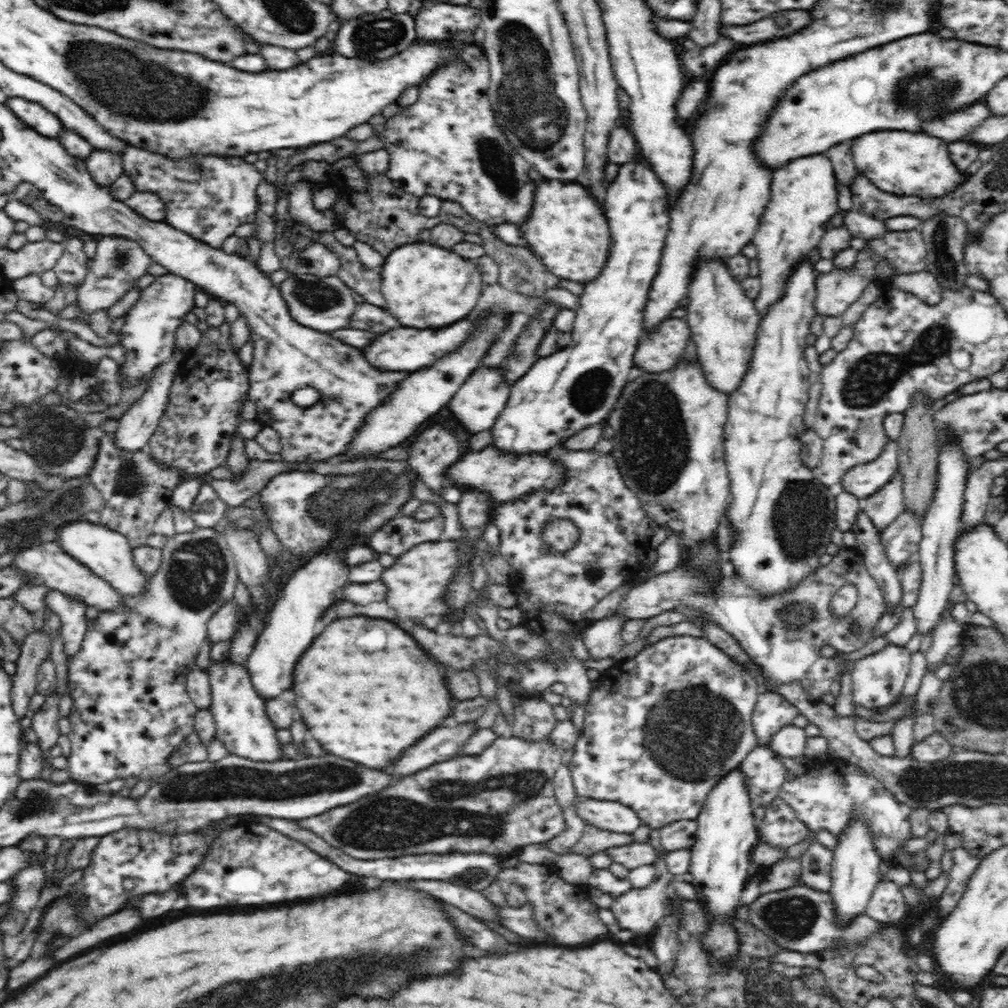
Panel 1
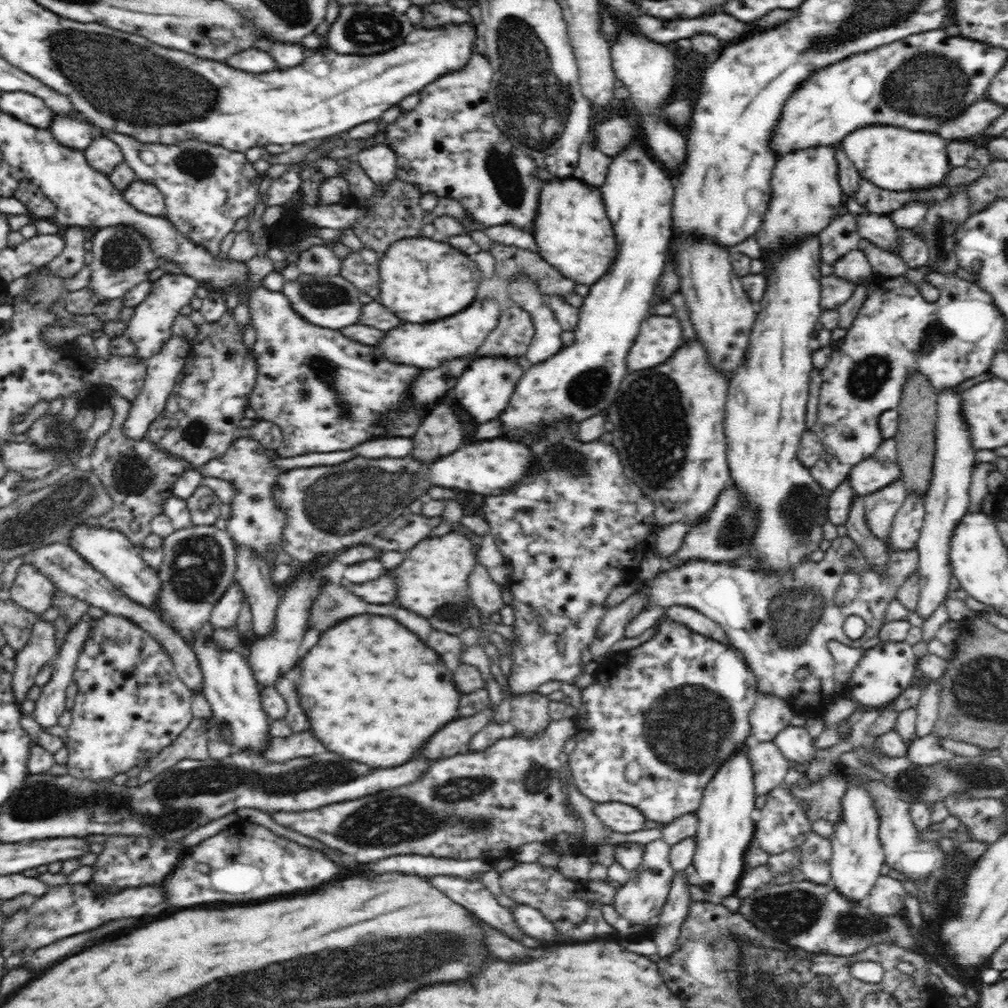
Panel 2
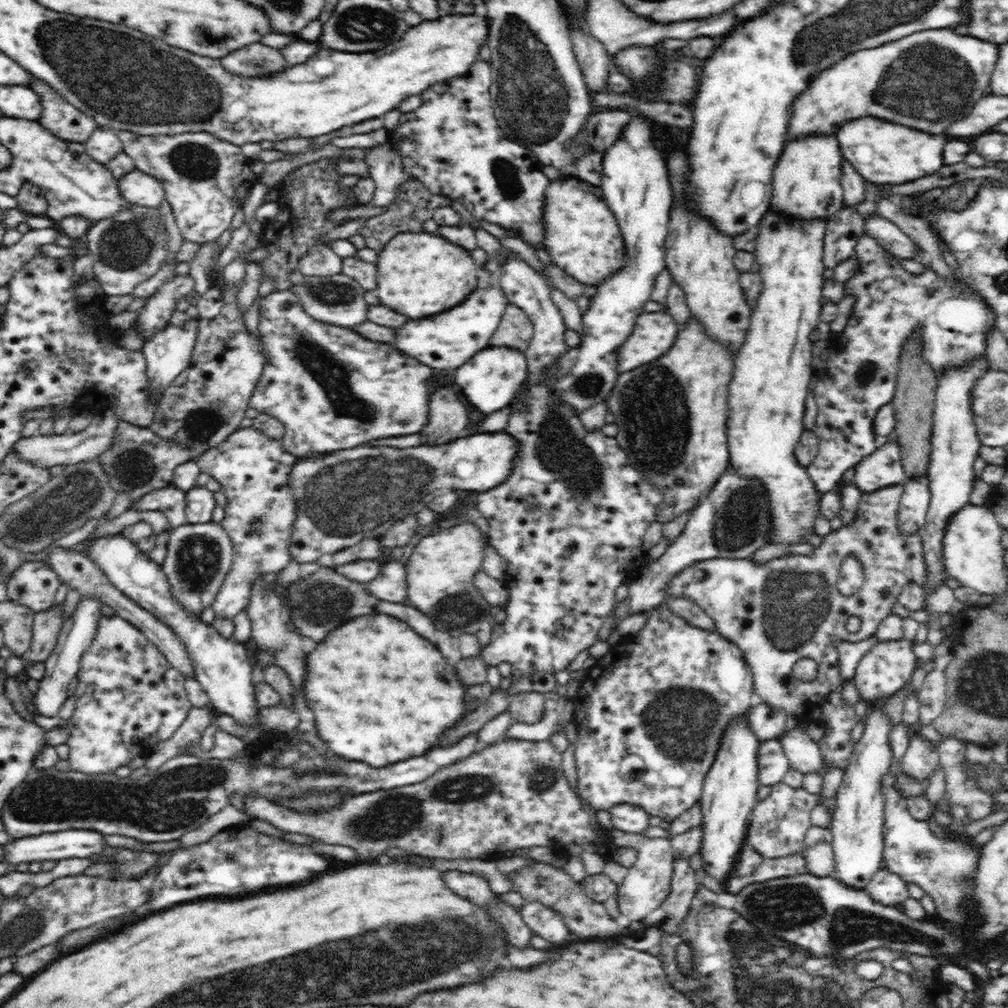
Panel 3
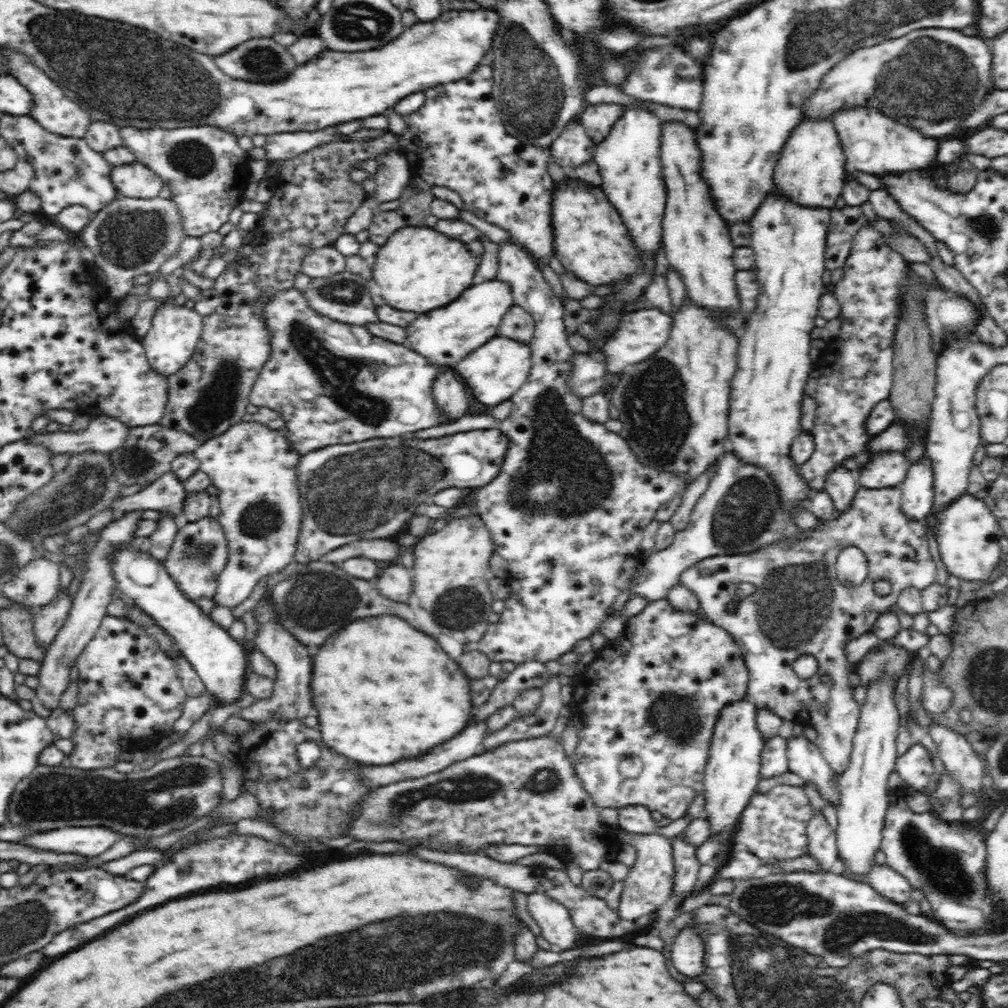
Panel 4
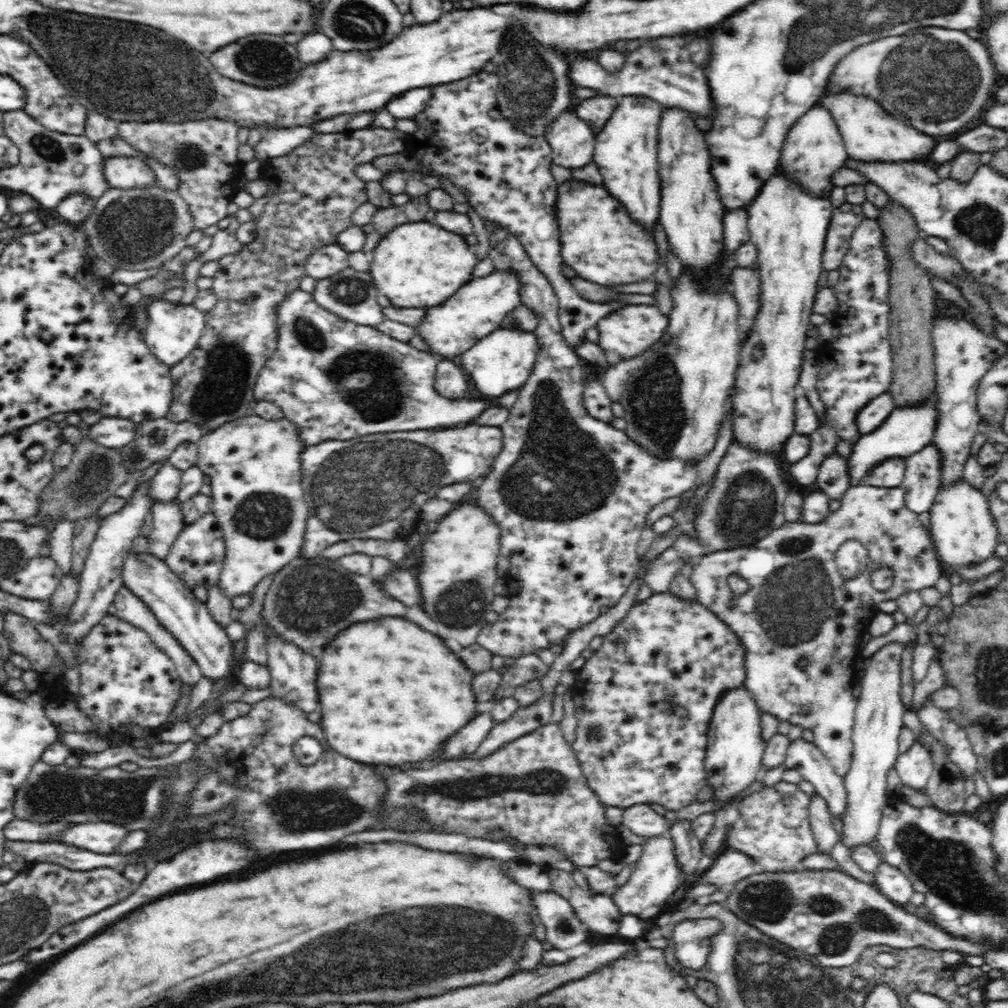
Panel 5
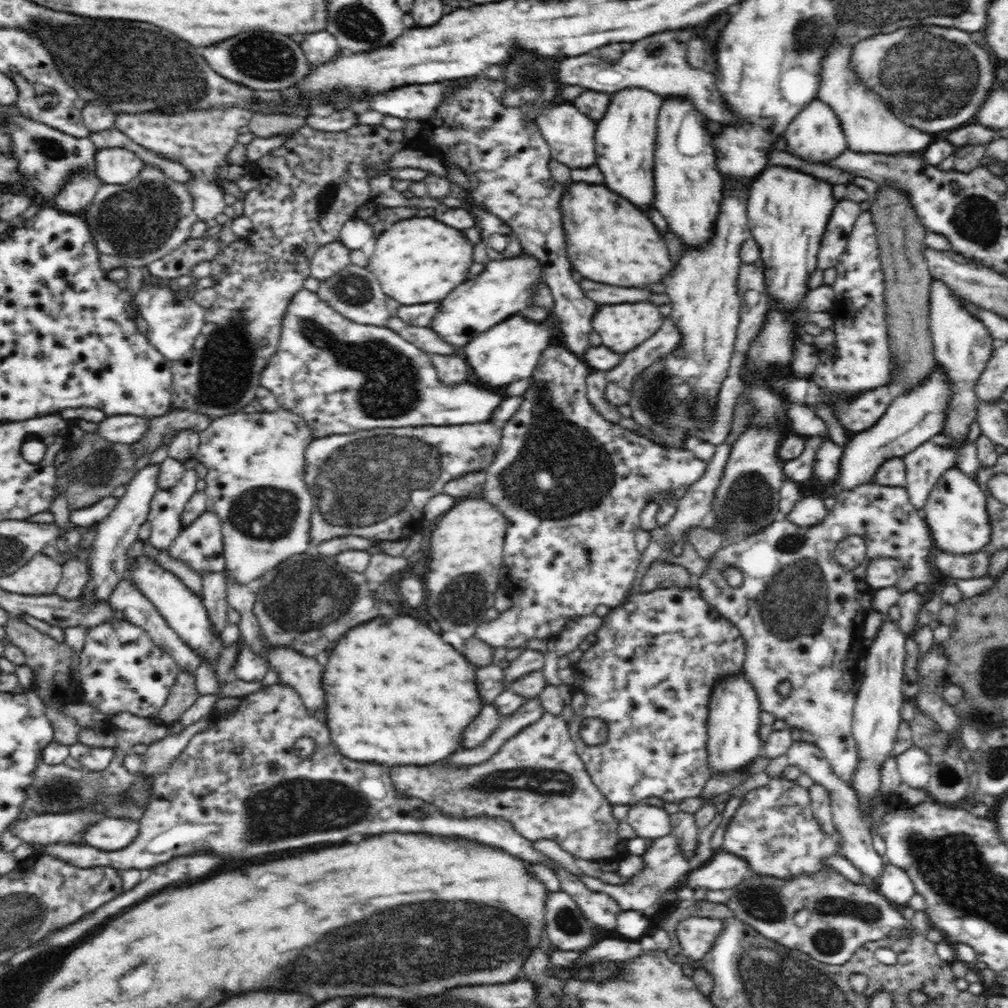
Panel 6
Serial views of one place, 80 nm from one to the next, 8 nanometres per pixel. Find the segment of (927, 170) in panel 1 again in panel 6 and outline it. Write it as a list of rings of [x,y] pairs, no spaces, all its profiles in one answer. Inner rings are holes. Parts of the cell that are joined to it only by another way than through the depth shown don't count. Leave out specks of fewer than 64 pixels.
[[[836,40],[834,44],[830,44],[830,48],[826,48],[829,52],[822,62],[822,81],[817,97],[836,112],[845,135],[847,148],[858,154],[873,152],[874,154],[898,155],[916,152],[920,155],[934,141],[934,136],[903,124],[902,120],[894,117],[893,112],[878,93],[862,85],[862,81],[850,67],[853,46],[854,44],[849,42]]]

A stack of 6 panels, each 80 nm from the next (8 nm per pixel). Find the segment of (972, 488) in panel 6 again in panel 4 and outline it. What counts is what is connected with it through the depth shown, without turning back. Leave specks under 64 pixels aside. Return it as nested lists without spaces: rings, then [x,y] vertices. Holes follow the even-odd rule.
[[[966,492],[958,500],[948,502],[948,506],[944,506],[936,514],[934,528],[940,558],[949,575],[966,582],[978,581],[986,584],[1004,556],[999,544],[1004,532],[984,499],[978,499]]]

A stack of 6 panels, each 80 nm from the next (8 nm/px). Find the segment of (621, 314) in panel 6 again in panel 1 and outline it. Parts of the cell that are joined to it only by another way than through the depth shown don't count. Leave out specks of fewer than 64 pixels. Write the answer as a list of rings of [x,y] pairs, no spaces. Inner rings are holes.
[[[668,318],[652,331],[644,334],[634,352],[633,371],[660,374],[674,368],[691,339],[691,331],[684,318]]]

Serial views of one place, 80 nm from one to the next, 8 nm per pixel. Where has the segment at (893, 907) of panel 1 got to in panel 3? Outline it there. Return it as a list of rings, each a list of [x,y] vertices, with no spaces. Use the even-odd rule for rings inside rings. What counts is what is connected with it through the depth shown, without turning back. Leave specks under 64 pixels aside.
[[[880,868],[868,882],[869,897],[882,906],[900,907],[909,897],[908,883],[886,868]]]

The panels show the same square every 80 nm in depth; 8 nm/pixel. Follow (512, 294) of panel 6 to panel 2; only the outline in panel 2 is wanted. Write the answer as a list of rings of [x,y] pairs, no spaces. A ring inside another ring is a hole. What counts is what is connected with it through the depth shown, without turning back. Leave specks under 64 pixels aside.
[[[475,299],[468,308],[456,312],[454,316],[438,319],[432,324],[400,324],[398,328],[390,330],[384,340],[374,346],[378,356],[386,356],[386,360],[394,364],[417,366],[418,368],[436,368],[450,359],[457,359],[466,355],[474,356],[478,347],[486,340],[488,334],[496,328],[501,312],[494,299]]]

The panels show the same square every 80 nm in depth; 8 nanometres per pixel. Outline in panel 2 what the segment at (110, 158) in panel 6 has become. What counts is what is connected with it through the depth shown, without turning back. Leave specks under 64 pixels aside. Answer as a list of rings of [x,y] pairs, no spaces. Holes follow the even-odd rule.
[[[134,180],[122,194],[124,201],[144,214],[162,217],[166,212],[164,196],[150,182]]]

